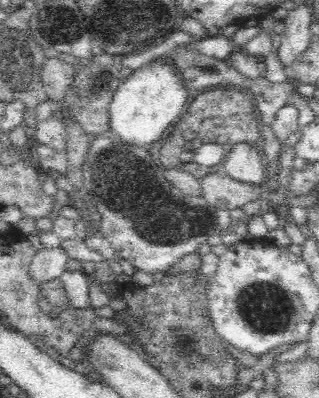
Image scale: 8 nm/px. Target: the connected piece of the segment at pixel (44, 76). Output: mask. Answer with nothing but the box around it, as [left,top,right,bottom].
[40,55,75,100]

